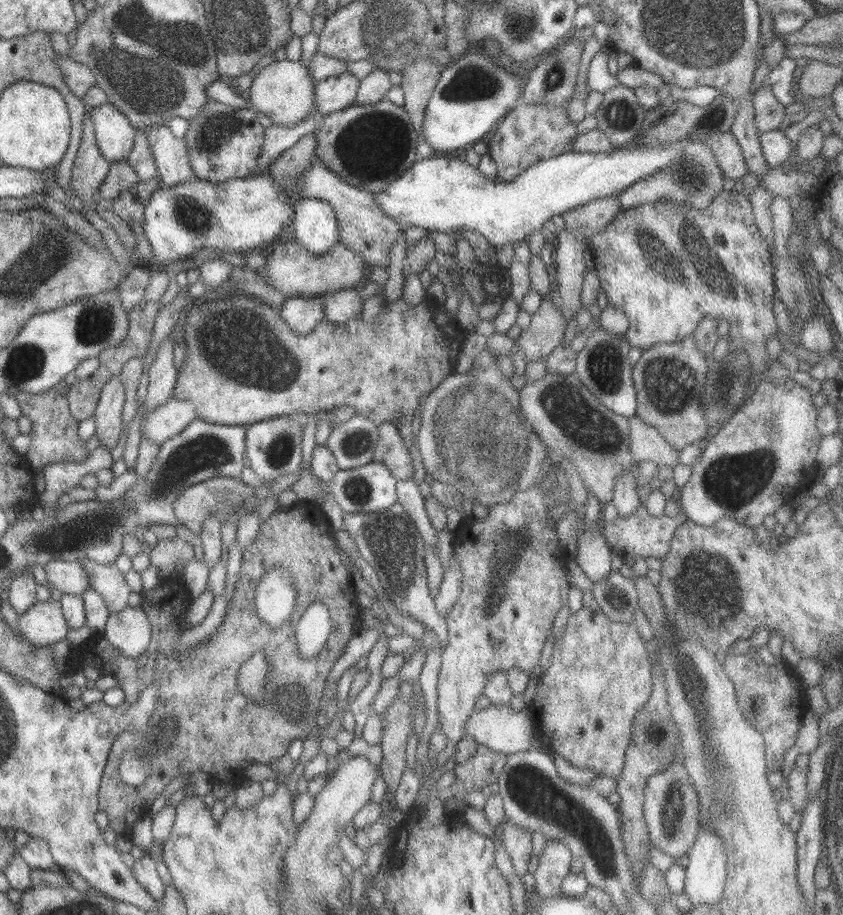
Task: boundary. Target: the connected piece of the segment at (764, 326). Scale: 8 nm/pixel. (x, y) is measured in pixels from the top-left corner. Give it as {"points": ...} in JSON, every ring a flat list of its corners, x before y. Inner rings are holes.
{"points":[[725,188,707,205,689,216,682,206,674,202,652,202,638,207,621,210,600,231,591,233,588,246,591,261,600,279,601,289,606,293,609,304,623,311,628,327,623,339,631,348,646,349,655,343,674,343,689,336,705,317,726,320,729,325,727,348,743,351,750,360,750,371,754,382,766,372,769,358,765,351,765,340,775,336,772,298,774,280,769,261,768,246,759,234,751,214,750,204,743,193,731,195]]}

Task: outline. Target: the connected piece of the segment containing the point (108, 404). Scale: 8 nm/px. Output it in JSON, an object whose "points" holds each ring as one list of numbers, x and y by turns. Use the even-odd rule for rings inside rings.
{"points":[[118,375,110,376,101,389,95,410,94,434,97,436,98,446,112,450,122,432,121,411,124,403,124,388]]}

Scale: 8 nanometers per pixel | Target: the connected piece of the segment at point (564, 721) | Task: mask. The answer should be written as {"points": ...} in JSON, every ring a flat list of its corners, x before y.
{"points":[[585,608,571,613,567,620,565,620,565,625,562,626,561,632,556,634,549,666,546,668,546,671,539,676,538,682,535,685,535,695,530,698,530,703,526,708,531,718,533,735,540,744,543,744,543,750,545,749,557,755,559,758,563,758,563,760,573,768,588,768,592,770,595,777,610,776,616,779,623,766,625,749,627,749,627,744,630,743,632,720,639,708,647,702,651,692,652,678,650,677,650,665,645,643,641,641,634,624,609,621,602,613,593,612]]}

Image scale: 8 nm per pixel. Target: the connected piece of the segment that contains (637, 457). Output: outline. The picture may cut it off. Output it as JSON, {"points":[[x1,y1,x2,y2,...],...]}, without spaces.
{"points":[[637,417,628,418,628,451,631,461,649,461,657,466,673,467,677,464,675,450,651,425]]}

